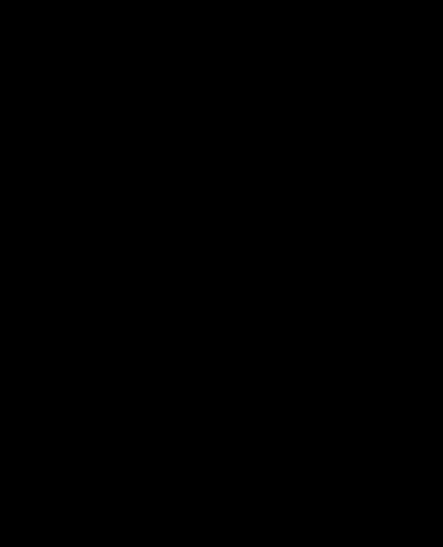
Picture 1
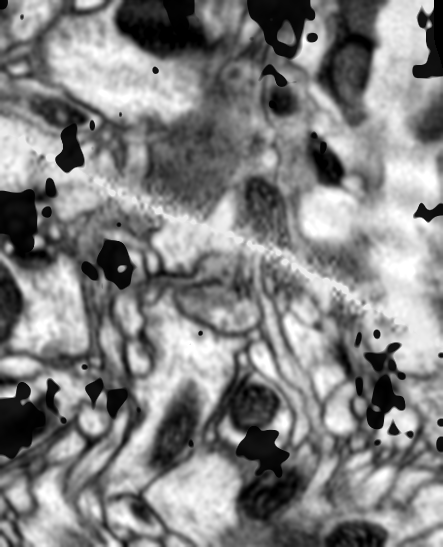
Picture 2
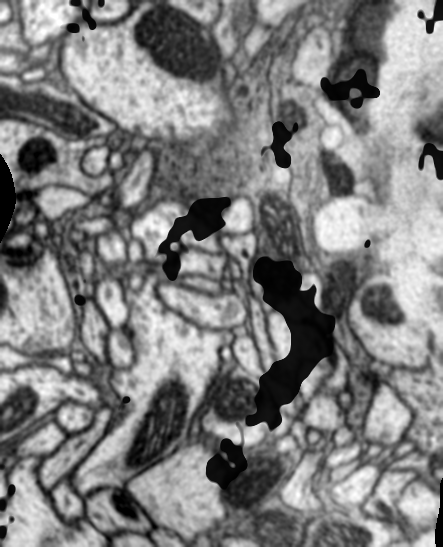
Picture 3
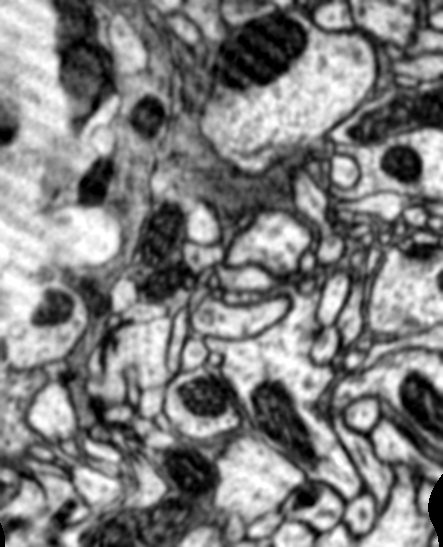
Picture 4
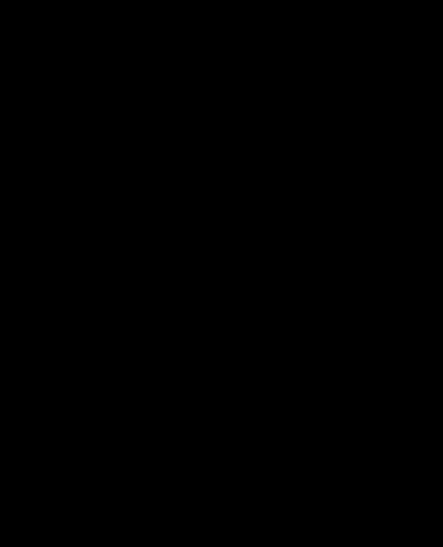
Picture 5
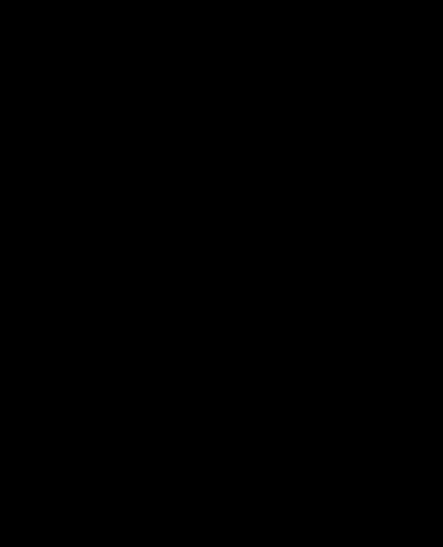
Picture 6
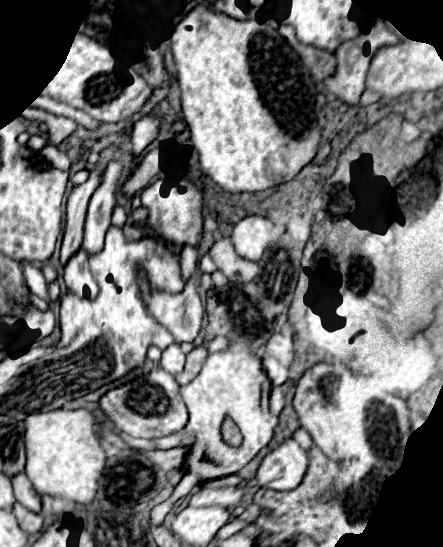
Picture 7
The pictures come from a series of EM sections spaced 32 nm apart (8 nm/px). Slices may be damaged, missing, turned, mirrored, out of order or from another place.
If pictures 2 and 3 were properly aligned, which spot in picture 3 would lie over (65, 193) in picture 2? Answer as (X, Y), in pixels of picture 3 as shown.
(52, 193)

